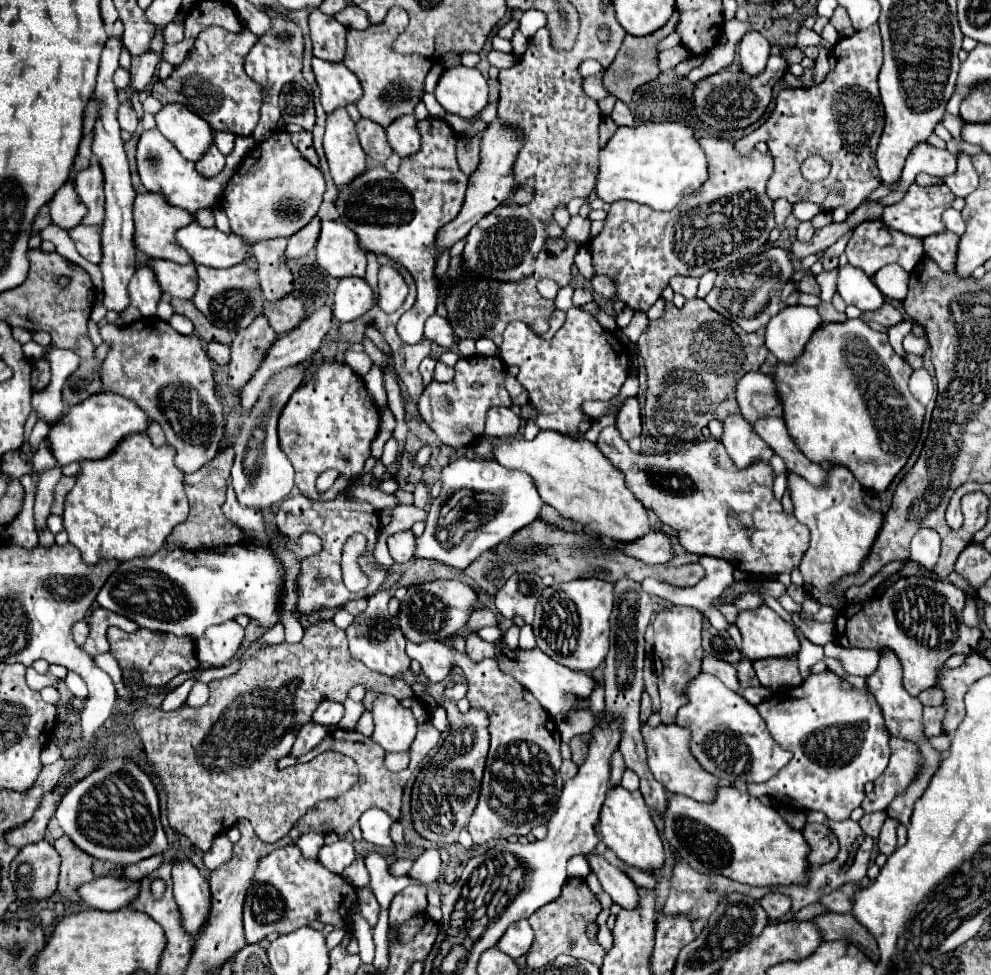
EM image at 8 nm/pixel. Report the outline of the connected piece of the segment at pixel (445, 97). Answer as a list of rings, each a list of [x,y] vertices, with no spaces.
[[[464,65],[446,69],[434,95],[446,113],[454,113],[472,123],[470,129],[460,133],[464,143],[486,129],[486,123],[476,119],[478,113],[488,105],[488,81],[478,69],[468,69]]]

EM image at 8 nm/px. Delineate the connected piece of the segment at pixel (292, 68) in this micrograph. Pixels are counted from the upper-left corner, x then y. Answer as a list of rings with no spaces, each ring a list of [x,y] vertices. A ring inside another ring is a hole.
[[[276,13],[272,17],[272,25],[270,29],[256,41],[256,45],[250,49],[250,53],[246,55],[244,59],[244,69],[246,73],[256,81],[260,83],[262,91],[264,91],[264,105],[262,105],[262,115],[260,115],[260,123],[254,131],[254,139],[256,141],[264,141],[264,139],[270,139],[274,133],[276,133],[276,125],[278,125],[278,119],[280,119],[280,109],[278,109],[278,93],[280,89],[292,81],[300,69],[302,69],[302,55],[304,55],[304,33],[302,29],[286,15],[286,13]],[[280,31],[288,31],[292,37],[282,43],[278,39],[278,33]]]

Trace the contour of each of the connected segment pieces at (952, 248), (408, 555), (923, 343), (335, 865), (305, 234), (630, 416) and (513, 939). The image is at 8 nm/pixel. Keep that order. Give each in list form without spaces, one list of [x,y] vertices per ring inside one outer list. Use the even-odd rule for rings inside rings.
[[[944,231],[940,235],[930,235],[930,237],[922,239],[922,243],[924,243],[924,253],[928,257],[932,257],[942,271],[946,271],[946,273],[954,271],[958,235]]]
[[[400,531],[388,539],[390,555],[396,563],[408,563],[414,557],[414,533],[412,531]]]
[[[910,333],[904,337],[903,346],[907,352],[917,352],[917,355],[923,356],[928,346],[928,339],[926,337],[914,337]]]
[[[338,839],[336,843],[332,845],[324,845],[318,853],[318,861],[328,867],[332,873],[342,873],[356,857],[356,851],[352,847],[352,843],[344,841],[344,839]]]
[[[316,215],[304,229],[300,229],[298,233],[294,233],[294,235],[288,239],[286,259],[304,257],[308,251],[314,249],[318,235],[320,235],[320,217]]]
[[[638,395],[626,399],[626,403],[622,405],[620,413],[618,413],[618,421],[616,427],[620,431],[620,435],[630,441],[632,437],[640,437],[642,435],[642,413],[640,413],[640,401]]]
[[[520,921],[520,923],[514,923],[512,927],[508,927],[508,931],[504,933],[504,937],[500,939],[500,943],[496,945],[502,953],[510,955],[512,959],[518,959],[518,957],[524,957],[532,945],[532,937],[534,937],[534,931],[530,927],[528,921]]]

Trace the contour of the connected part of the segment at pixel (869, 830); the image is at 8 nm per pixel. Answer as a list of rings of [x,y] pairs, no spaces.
[[[878,811],[878,813],[868,813],[868,815],[864,815],[858,823],[860,823],[860,827],[862,827],[862,831],[864,831],[866,835],[870,835],[870,837],[876,839],[878,833],[880,833],[880,829],[882,829],[884,819],[886,819],[886,813],[884,813],[884,811]]]

